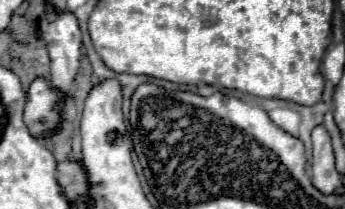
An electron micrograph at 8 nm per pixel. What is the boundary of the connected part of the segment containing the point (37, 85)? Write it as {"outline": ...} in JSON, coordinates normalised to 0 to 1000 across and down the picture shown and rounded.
{"outline":[[[104,368],[75,435],[70,589],[93,656],[133,665],[168,636],[180,531],[191,512],[191,455],[145,407],[128,368]]]}

